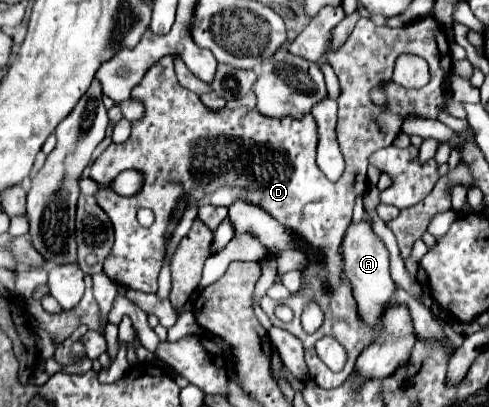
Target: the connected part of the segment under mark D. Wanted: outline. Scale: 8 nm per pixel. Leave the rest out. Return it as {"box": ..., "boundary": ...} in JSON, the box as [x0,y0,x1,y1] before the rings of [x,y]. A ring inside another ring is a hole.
{"box":[89,16,453,390],"boundary":[[[431,16],[419,18],[401,28],[389,28],[385,24],[375,26],[373,20],[361,18],[347,42],[327,56],[327,62],[333,66],[341,84],[339,118],[335,132],[341,154],[345,158],[345,172],[337,182],[329,182],[325,176],[321,176],[321,170],[317,168],[315,118],[311,118],[309,114],[305,114],[303,118],[269,118],[263,116],[257,108],[247,106],[235,110],[211,110],[201,104],[195,92],[183,88],[177,82],[171,56],[163,56],[157,64],[153,64],[131,92],[131,96],[143,100],[147,110],[143,120],[133,124],[129,140],[123,144],[109,144],[89,170],[89,178],[99,184],[95,200],[111,218],[115,228],[115,244],[103,264],[103,270],[115,284],[121,284],[125,288],[139,292],[157,292],[157,276],[165,260],[165,234],[169,228],[169,220],[173,218],[173,212],[181,204],[181,200],[185,200],[185,206],[197,208],[207,204],[229,208],[233,202],[245,200],[263,208],[279,224],[283,224],[297,238],[301,238],[309,248],[317,250],[323,260],[307,260],[301,266],[301,290],[285,300],[285,304],[295,312],[295,318],[289,324],[283,324],[277,322],[277,318],[273,316],[273,308],[263,310],[271,318],[273,326],[295,334],[303,342],[309,378],[325,390],[337,388],[341,386],[341,382],[347,380],[357,356],[367,348],[367,344],[375,340],[383,326],[383,318],[393,304],[387,302],[379,314],[379,320],[375,324],[367,324],[359,316],[353,286],[343,274],[343,262],[339,256],[339,246],[343,240],[343,232],[351,220],[355,196],[365,194],[367,190],[367,158],[375,150],[389,146],[403,132],[403,122],[407,118],[439,118],[449,102],[447,78],[451,74],[453,58],[449,52],[447,34]],[[401,54],[415,54],[427,60],[431,82],[425,88],[407,90],[391,80],[395,60]],[[375,88],[383,88],[387,96],[385,106],[373,104],[371,92]],[[129,168],[139,170],[145,176],[145,184],[139,194],[121,198],[115,190],[111,190],[111,182],[115,176]],[[139,208],[153,210],[155,222],[151,228],[143,228],[137,222]],[[309,300],[317,300],[317,304],[325,312],[325,322],[317,330],[317,334],[303,332],[299,324],[301,310]],[[325,334],[335,336],[349,356],[345,368],[337,374],[327,370],[327,366],[315,354],[315,342]]]}

